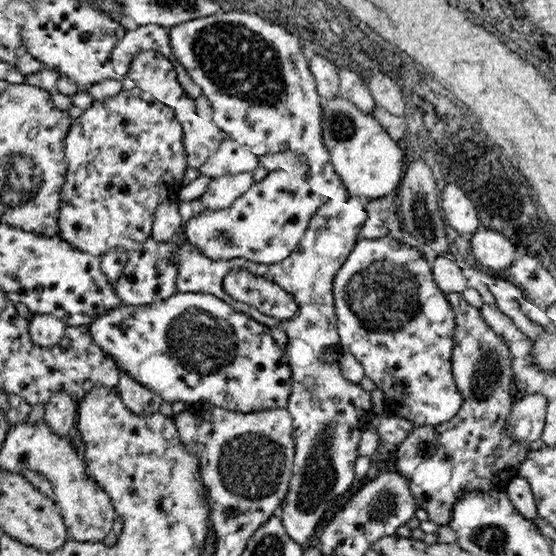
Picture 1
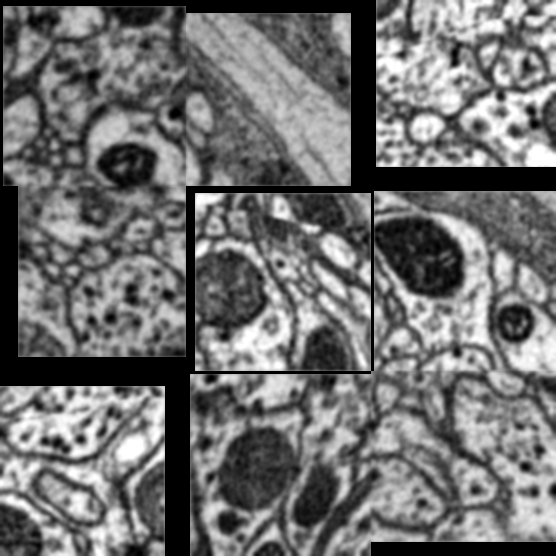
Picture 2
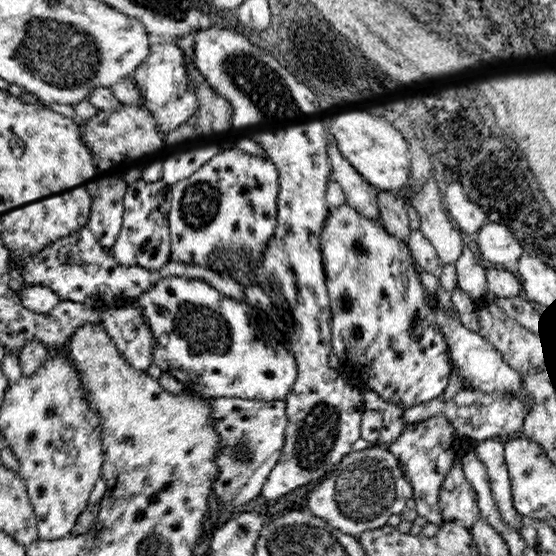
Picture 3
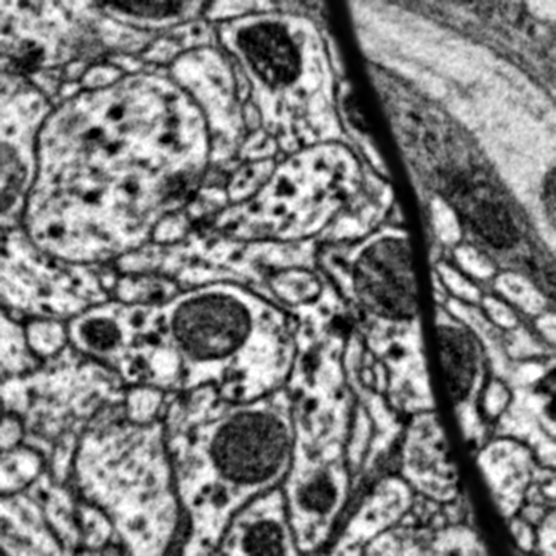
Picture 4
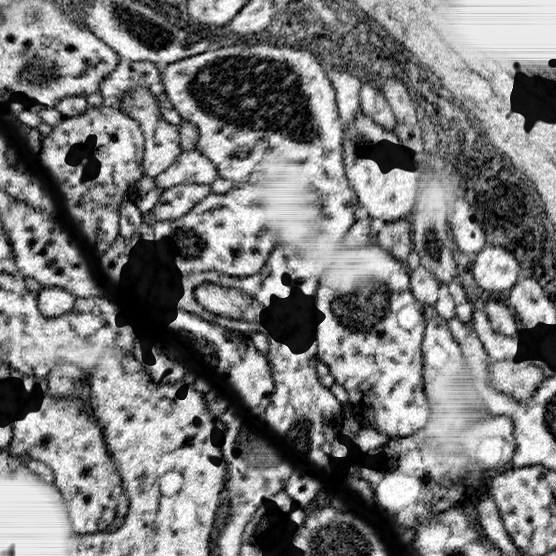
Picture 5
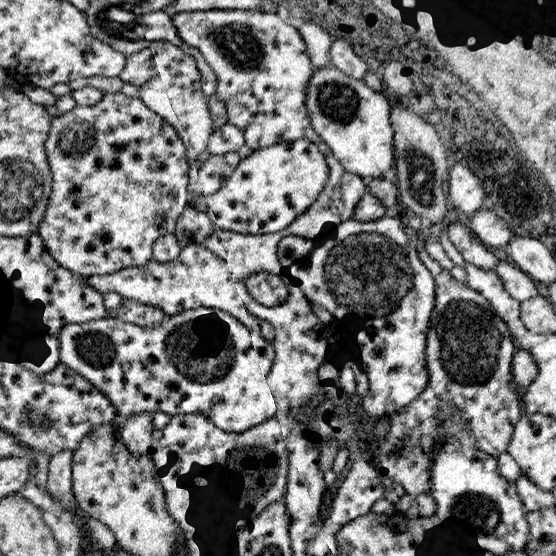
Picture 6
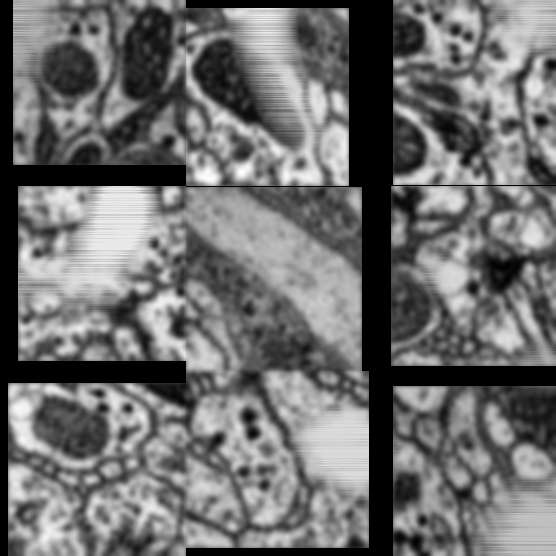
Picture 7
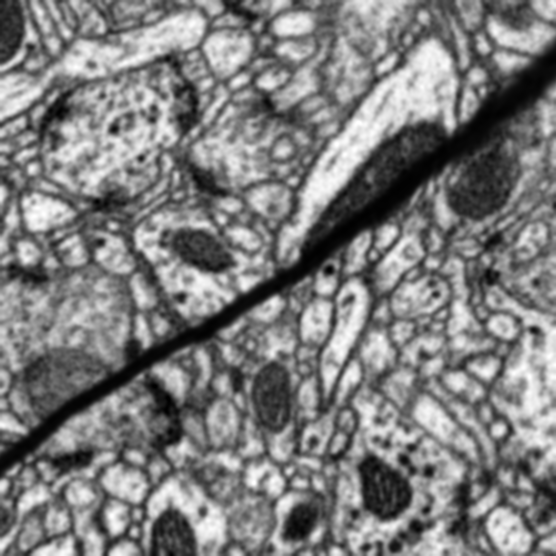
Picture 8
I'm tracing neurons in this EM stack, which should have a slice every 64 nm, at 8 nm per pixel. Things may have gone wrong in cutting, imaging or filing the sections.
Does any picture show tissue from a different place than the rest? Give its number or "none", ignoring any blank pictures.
8

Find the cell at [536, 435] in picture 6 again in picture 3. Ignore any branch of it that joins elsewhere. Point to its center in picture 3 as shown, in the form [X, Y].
[541, 491]

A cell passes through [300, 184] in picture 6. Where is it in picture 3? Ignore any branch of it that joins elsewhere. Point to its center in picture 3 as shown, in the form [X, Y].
[234, 198]

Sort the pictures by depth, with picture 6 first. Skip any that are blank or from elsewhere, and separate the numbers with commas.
6, 4, 2, 1, 5, 7, 3

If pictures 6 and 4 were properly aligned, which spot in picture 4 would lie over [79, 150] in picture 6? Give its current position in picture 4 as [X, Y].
[71, 136]

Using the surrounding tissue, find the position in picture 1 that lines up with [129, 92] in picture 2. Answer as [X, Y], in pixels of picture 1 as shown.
[481, 471]

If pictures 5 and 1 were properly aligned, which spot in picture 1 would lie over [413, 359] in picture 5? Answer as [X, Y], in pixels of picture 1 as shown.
[445, 349]

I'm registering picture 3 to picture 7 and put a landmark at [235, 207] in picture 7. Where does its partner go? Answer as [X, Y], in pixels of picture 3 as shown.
[435, 49]

